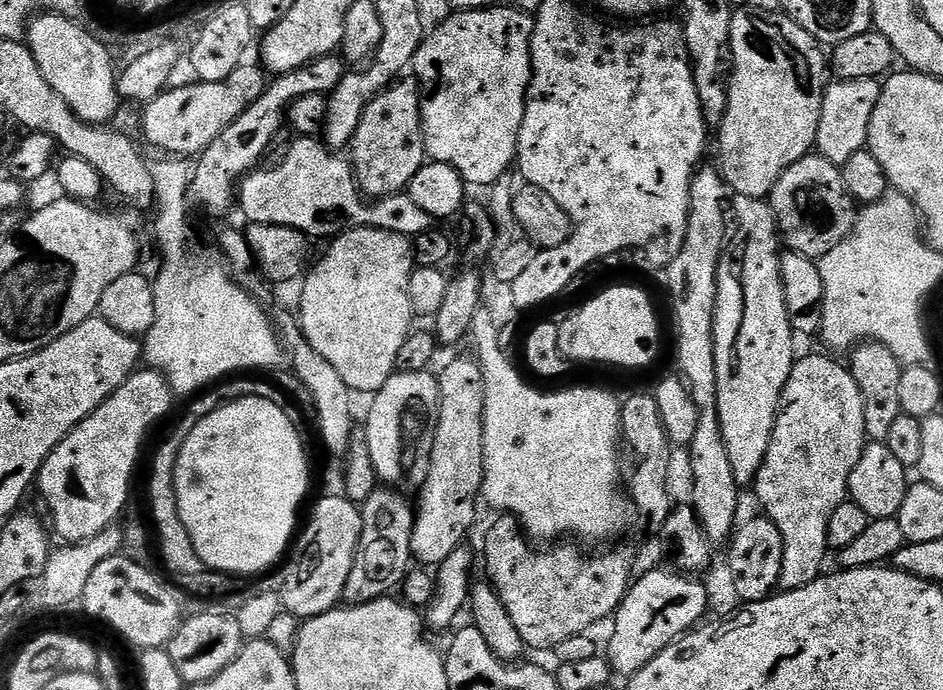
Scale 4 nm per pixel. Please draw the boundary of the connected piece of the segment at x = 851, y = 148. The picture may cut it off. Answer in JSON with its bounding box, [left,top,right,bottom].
[815,78,882,165]

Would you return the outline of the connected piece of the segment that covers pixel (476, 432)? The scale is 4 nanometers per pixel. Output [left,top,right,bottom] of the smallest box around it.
[412,356,484,566]

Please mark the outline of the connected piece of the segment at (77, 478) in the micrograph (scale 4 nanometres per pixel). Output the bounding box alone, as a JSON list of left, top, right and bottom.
[38,367,174,544]

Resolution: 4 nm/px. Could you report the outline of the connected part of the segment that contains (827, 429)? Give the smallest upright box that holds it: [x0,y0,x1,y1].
[754,355,869,591]

